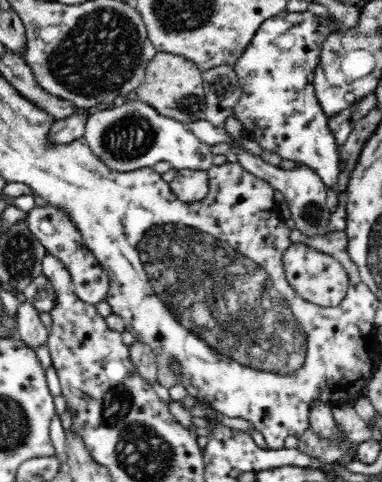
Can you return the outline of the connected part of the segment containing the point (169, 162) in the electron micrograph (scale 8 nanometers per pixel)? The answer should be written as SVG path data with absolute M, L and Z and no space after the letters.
M134 95L119 107L112 105L107 109L93 110L86 121L83 140L106 166L115 171L152 167L157 162L177 170L208 171L215 166L211 145L197 139L189 125L161 115Z

